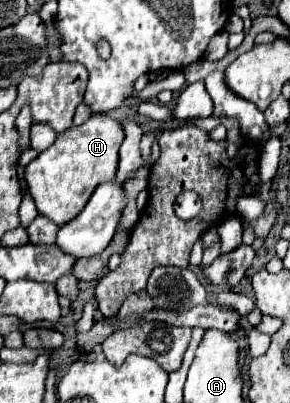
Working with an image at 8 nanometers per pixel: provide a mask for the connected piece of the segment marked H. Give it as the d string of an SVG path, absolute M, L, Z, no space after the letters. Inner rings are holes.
M93 114L81 126L71 126L69 130L61 132L53 146L41 152L25 168L25 182L39 214L51 218L57 226L73 220L73 216L85 208L97 184L115 178L123 136L121 122L109 118L107 114Z

